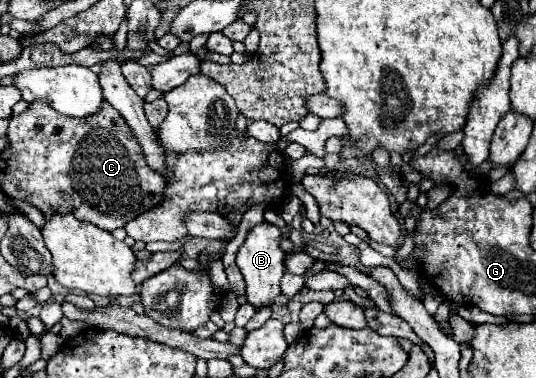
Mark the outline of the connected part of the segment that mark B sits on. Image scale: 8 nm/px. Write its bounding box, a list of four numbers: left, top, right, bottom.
[236,222,286,308]

